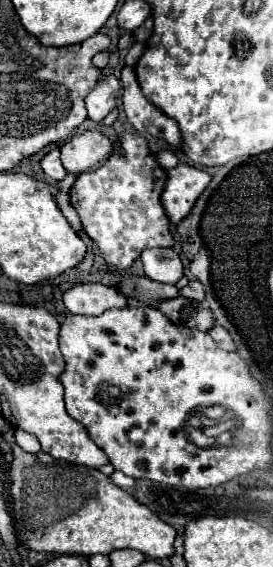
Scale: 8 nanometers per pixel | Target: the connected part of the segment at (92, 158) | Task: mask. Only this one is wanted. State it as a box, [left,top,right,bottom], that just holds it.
[60,131,114,175]

